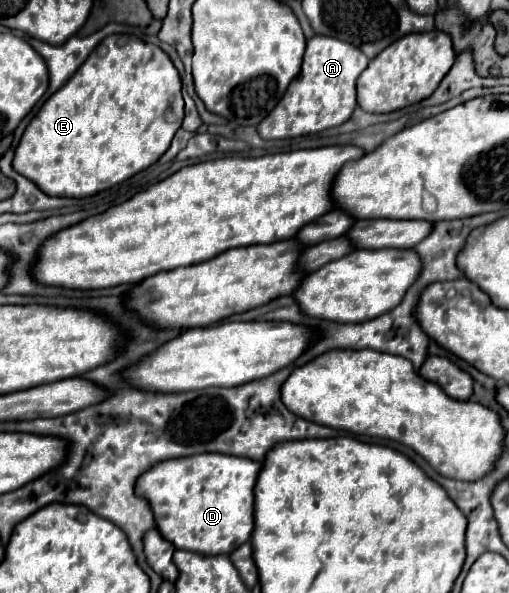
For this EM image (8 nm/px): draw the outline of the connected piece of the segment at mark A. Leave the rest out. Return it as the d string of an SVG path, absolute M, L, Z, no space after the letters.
M314 35L306 43L302 71L288 85L276 109L260 121L258 135L262 139L292 139L342 125L356 109L356 79L366 65L368 57L364 57L364 53L354 45L334 37Z

